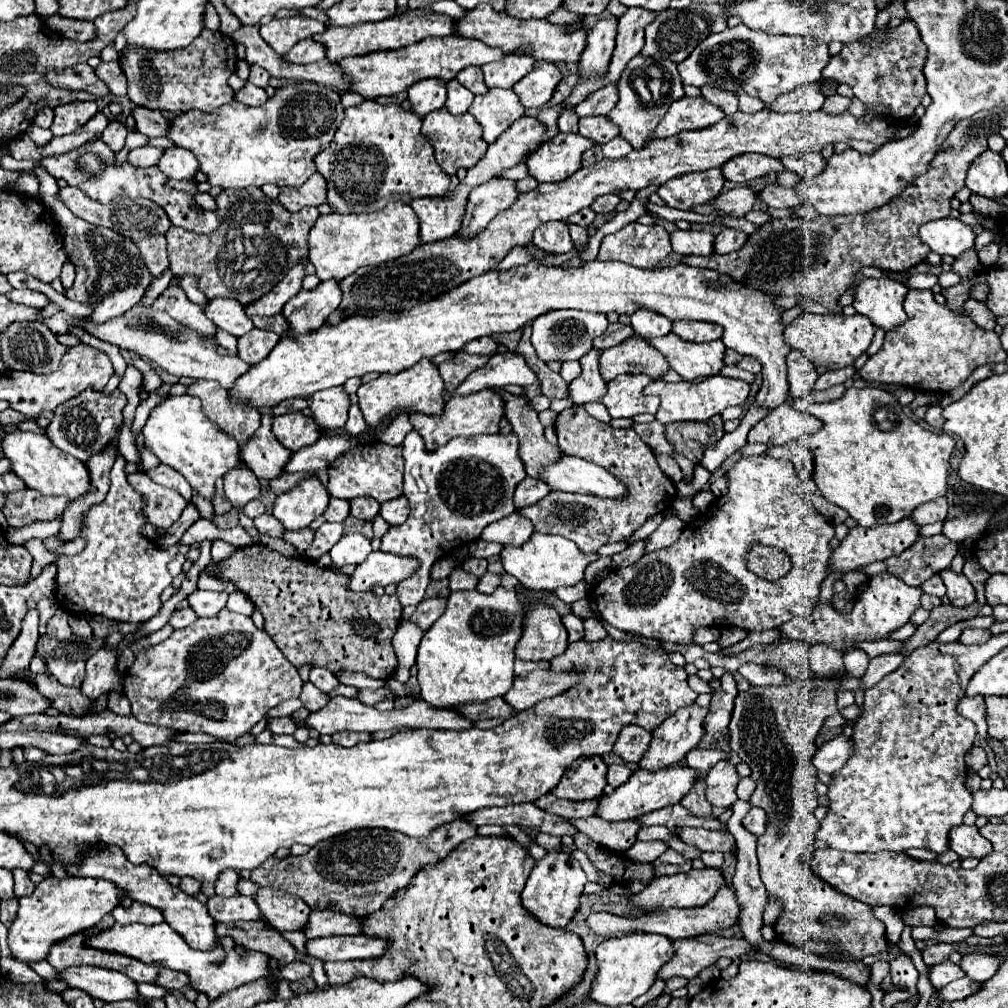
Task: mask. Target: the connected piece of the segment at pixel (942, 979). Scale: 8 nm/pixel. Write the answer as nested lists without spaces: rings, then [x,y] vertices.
[[[943,961],[943,963],[929,967],[929,979],[931,979],[931,985],[935,989],[941,989],[943,985],[947,985],[947,983],[951,983],[951,981],[963,977],[963,975],[965,973],[961,971],[961,967],[951,963],[951,961]]]

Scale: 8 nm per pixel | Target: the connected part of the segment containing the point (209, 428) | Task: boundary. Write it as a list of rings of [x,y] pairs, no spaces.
[[[191,395],[169,397],[165,403],[155,407],[143,427],[145,445],[159,457],[161,463],[179,471],[193,489],[199,489],[207,499],[211,499],[215,479],[223,477],[227,471],[241,465],[239,445],[235,437],[223,433],[217,423],[205,417],[201,401]]]

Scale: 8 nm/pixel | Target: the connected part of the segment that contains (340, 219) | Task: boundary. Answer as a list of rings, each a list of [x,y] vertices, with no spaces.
[[[393,201],[393,203],[387,203],[379,211],[365,213],[365,215],[337,215],[337,213],[319,215],[315,225],[311,227],[311,233],[309,233],[309,261],[315,265],[317,277],[321,281],[343,279],[343,277],[355,273],[361,267],[381,265],[385,261],[395,261],[395,259],[399,259],[403,255],[409,255],[419,245],[421,245],[421,239],[419,239],[419,219],[417,219],[417,213],[407,203]]]

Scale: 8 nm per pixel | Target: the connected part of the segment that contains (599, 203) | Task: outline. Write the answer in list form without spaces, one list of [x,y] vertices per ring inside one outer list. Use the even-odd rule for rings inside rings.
[[[603,195],[603,197],[599,197],[599,199],[591,205],[591,209],[593,209],[597,215],[599,215],[599,213],[607,215],[607,213],[611,213],[611,211],[617,207],[619,201],[621,201],[619,195]]]

